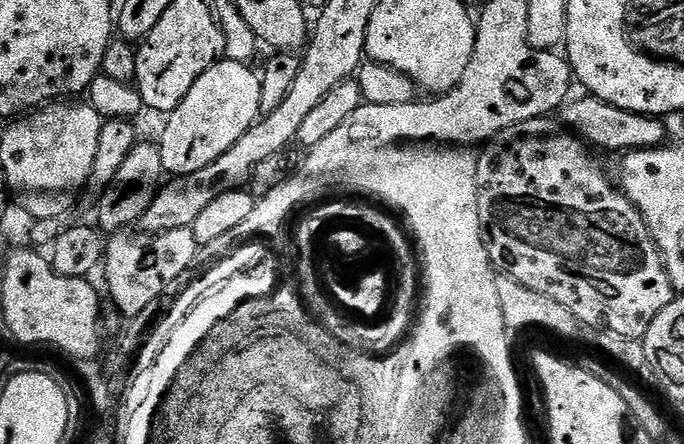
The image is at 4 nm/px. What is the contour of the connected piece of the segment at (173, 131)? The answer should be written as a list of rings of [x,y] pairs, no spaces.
[[[223,59],[218,61],[194,86],[190,94],[170,113],[167,113],[164,133],[158,137],[162,166],[169,177],[194,174],[202,166],[210,166],[214,158],[222,158],[260,116],[260,79],[247,63]]]

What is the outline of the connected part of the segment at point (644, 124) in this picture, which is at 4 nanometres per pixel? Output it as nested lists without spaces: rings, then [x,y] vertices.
[[[580,94],[580,97],[569,99],[559,109],[558,119],[565,128],[576,133],[585,144],[593,149],[605,148],[608,152],[627,154],[640,148],[659,148],[665,143],[663,119],[654,116],[643,116],[610,106],[591,94]]]

